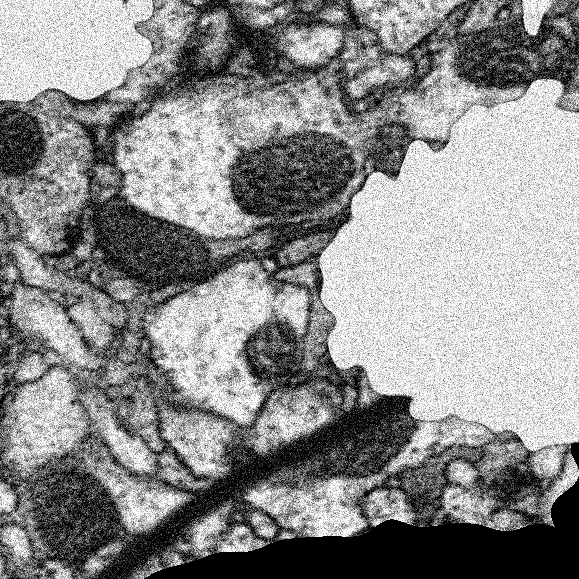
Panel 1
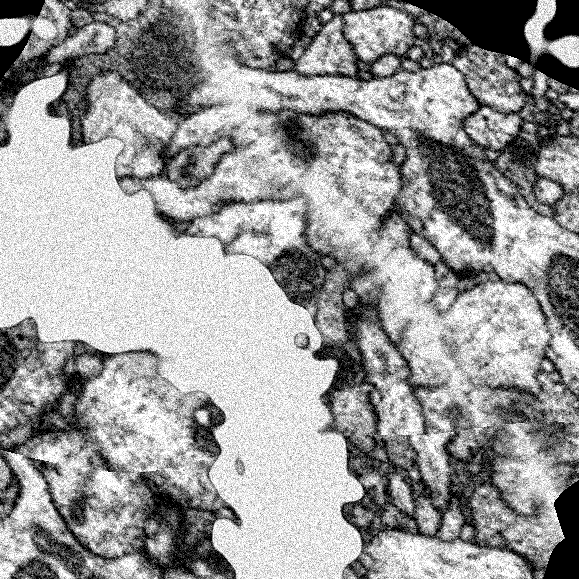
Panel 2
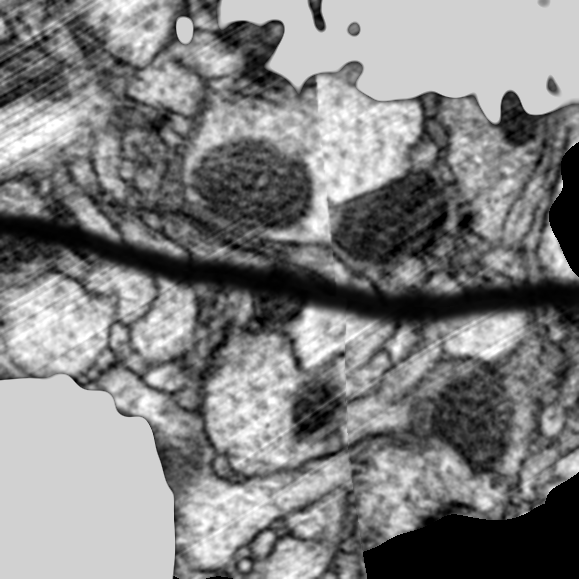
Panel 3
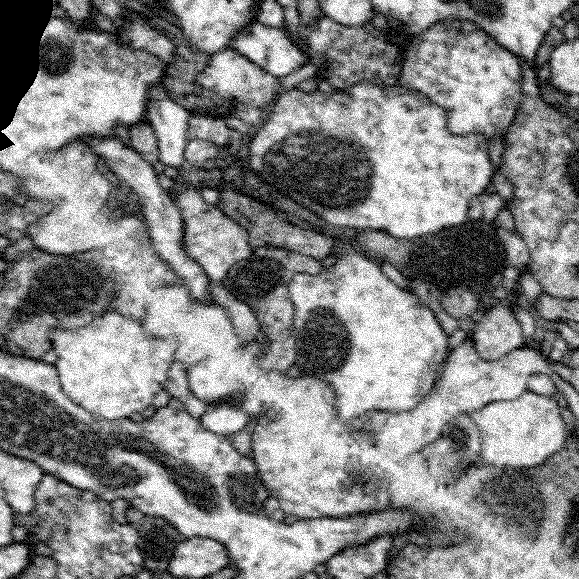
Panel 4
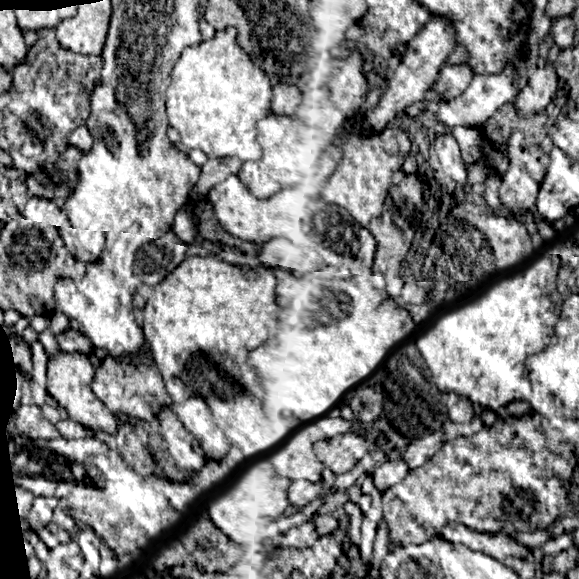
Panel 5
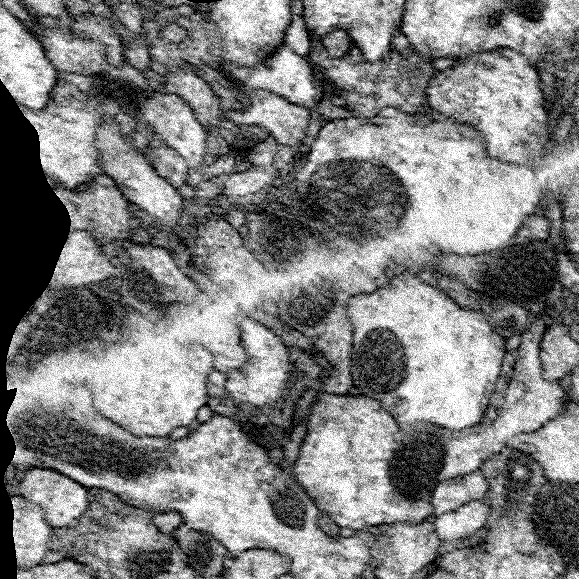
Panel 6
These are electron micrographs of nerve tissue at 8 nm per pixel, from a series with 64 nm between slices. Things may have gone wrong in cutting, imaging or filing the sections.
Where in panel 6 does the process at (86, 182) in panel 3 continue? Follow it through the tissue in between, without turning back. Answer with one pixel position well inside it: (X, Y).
(168, 164)

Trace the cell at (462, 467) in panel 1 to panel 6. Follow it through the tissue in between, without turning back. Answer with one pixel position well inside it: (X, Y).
(169, 522)

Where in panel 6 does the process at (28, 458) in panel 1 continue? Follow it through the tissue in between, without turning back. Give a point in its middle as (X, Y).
(575, 446)

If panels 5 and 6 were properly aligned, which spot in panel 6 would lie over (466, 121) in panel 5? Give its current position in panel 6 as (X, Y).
(210, 161)

